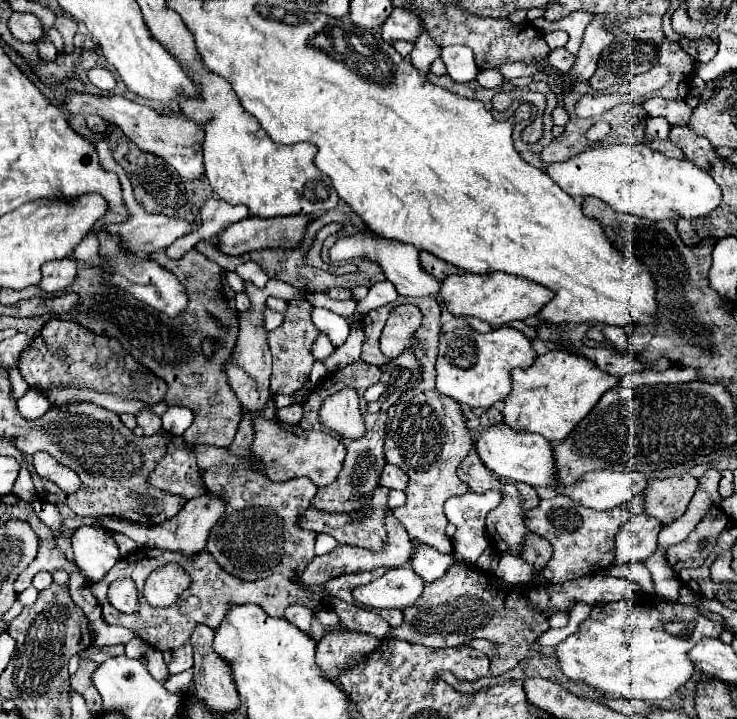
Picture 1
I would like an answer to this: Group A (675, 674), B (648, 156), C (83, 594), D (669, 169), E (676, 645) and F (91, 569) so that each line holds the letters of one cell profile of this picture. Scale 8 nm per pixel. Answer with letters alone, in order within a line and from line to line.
A E
B D
C
F

